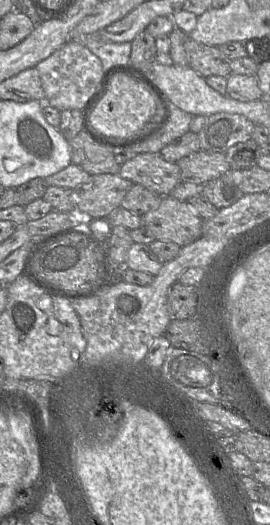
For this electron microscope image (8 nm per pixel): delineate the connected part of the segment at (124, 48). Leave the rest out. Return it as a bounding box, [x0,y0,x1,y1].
[82,31,131,73]

